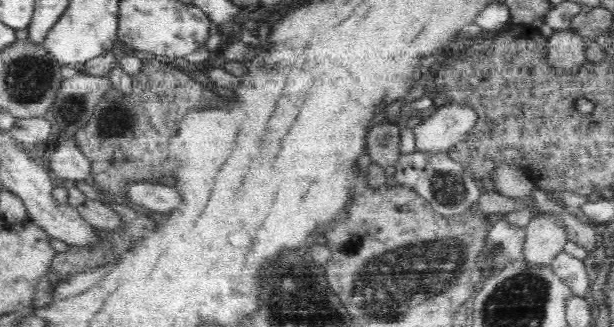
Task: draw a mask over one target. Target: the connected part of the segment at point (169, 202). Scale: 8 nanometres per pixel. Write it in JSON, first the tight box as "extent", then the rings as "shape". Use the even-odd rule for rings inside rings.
{"extent":[123,181,182,213],"shape":[[[156,181],[136,182],[128,185],[126,190],[128,195],[123,198],[123,202],[131,206],[139,205],[146,211],[166,213],[182,203],[180,195],[172,187],[157,184]]]}

